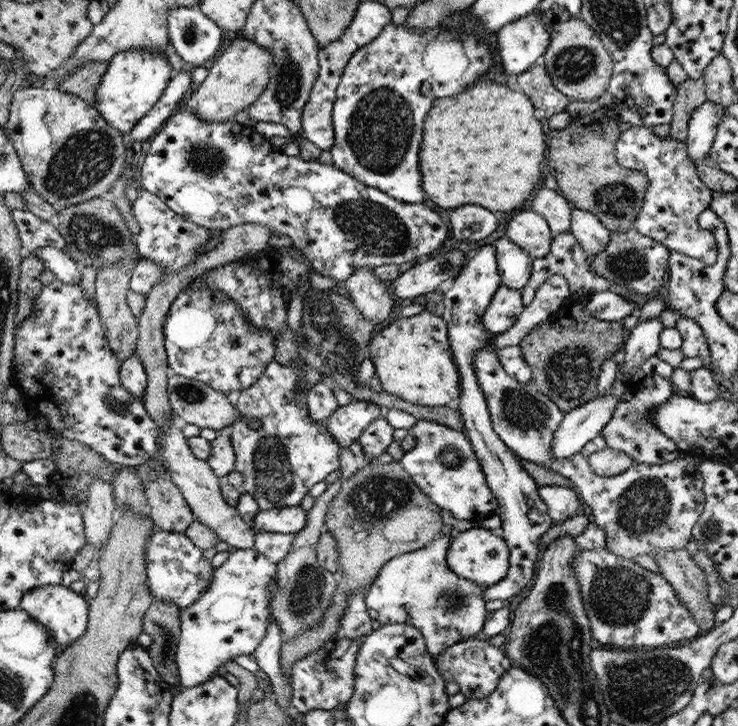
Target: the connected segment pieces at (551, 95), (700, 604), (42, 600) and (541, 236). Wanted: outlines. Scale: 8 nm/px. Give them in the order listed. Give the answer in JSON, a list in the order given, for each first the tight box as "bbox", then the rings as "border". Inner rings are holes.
[{"bbox":[517,65,571,117],"border":[[[534,65],[517,76],[518,86],[532,98],[534,108],[544,110],[548,117],[566,110],[571,98],[562,94],[554,85],[545,66]]]},{"bbox":[654,548,717,635],"border":[[[677,548],[676,550],[665,550],[665,552],[657,552],[654,560],[659,566],[664,578],[672,585],[676,591],[676,596],[683,602],[683,605],[691,612],[693,621],[699,626],[699,635],[707,633],[717,625],[716,614],[717,608],[708,598],[707,578],[704,576],[703,570],[696,564],[695,560],[690,557],[685,548]]]},{"bbox":[19,583,89,645],"border":[[[62,583],[32,589],[30,593],[22,598],[19,608],[27,611],[40,624],[47,626],[47,629],[55,636],[57,645],[72,645],[74,641],[79,640],[86,633],[89,624],[88,604],[84,600],[84,595],[73,591],[71,587]]]},{"bbox":[505,210,553,259],"border":[[[532,210],[516,214],[506,228],[505,237],[533,259],[546,256],[553,239],[544,217]]]}]

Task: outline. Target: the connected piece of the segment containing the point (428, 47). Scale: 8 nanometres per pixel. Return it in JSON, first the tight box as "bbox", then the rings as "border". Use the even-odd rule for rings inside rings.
{"bbox":[330,21,497,203],"border":[[[390,21],[376,40],[361,46],[347,62],[333,104],[334,144],[330,148],[333,163],[356,180],[373,186],[404,203],[424,202],[422,176],[418,172],[418,150],[422,140],[422,122],[436,98],[454,96],[497,66],[495,46],[476,38],[469,31],[453,31],[439,26],[416,30]]]}

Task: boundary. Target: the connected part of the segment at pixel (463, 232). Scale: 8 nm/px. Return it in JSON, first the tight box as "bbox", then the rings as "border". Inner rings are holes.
{"bbox":[450,206,498,244],"border":[[[460,206],[450,216],[450,230],[452,230],[452,234],[460,241],[469,240],[470,244],[489,237],[497,231],[497,227],[498,220],[496,220],[494,212],[490,212],[490,210],[482,208],[482,206]]]}

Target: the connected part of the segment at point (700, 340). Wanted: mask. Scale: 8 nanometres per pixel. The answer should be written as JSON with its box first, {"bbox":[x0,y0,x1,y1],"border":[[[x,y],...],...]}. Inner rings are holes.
{"bbox":[675,315,711,364],"border":[[[680,315],[676,320],[675,328],[681,333],[682,345],[680,350],[685,358],[699,358],[706,364],[710,364],[711,351],[709,350],[706,338],[701,326],[693,319]]]}

